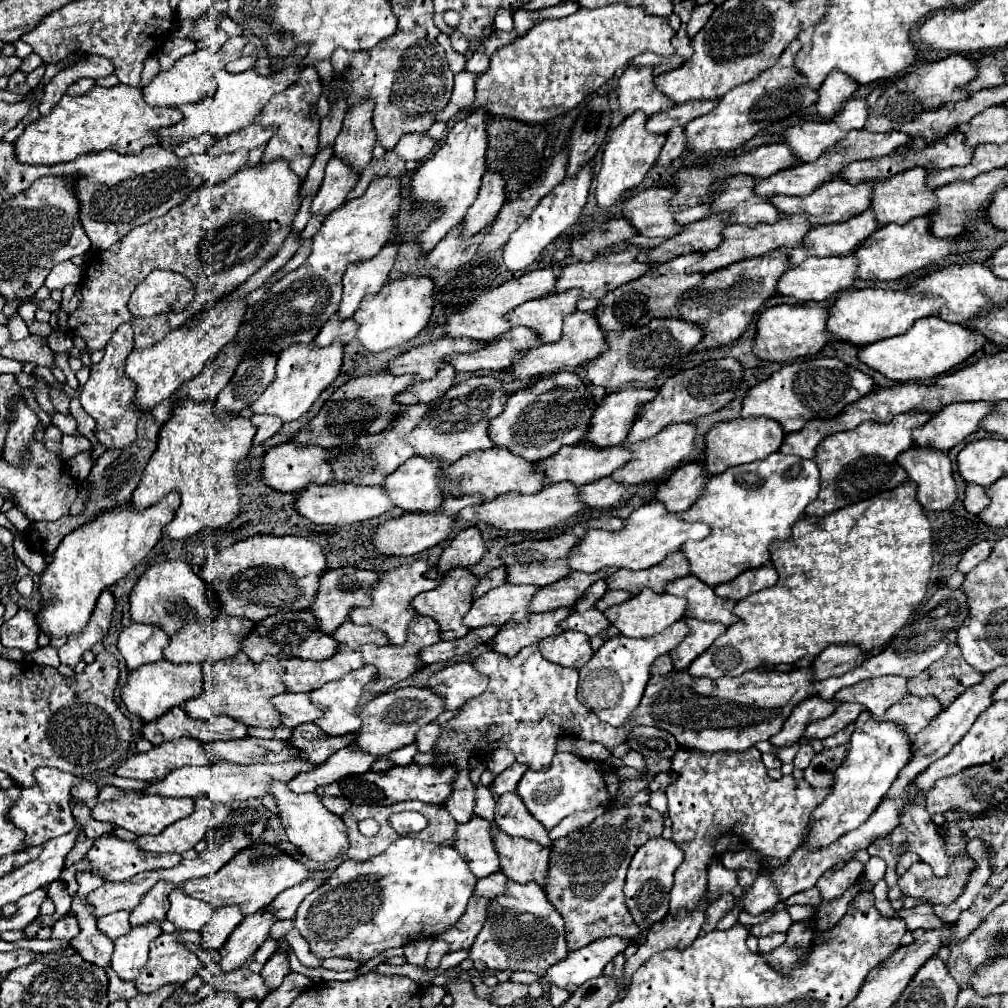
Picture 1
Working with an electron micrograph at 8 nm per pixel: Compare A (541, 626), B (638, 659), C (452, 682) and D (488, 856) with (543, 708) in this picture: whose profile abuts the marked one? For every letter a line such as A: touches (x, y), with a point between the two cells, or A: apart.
A: touches (516, 653)
B: touches (607, 722)
C: touches (486, 685)
D: touches (468, 821)

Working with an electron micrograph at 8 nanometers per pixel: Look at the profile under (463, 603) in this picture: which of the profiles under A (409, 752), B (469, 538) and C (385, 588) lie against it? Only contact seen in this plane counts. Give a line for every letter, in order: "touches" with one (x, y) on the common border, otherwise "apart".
A: apart
B: touches (455, 567)
C: touches (420, 593)

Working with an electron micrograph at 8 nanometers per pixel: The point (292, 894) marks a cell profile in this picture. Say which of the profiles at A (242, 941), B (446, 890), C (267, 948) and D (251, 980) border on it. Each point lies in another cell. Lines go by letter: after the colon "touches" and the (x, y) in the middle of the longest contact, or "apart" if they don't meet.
A: touches (273, 911)
B: touches (311, 893)
C: apart
D: apart

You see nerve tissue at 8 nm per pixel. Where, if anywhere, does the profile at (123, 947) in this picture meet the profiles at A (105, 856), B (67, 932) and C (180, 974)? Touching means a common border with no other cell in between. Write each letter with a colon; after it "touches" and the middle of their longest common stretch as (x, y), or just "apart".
A: apart
B: apart
C: touches (147, 957)

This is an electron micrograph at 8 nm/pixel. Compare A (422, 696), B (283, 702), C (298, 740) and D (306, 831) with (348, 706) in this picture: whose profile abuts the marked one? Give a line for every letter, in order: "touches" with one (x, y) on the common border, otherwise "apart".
A: touches (360, 718)
B: touches (316, 706)
C: touches (333, 735)
D: apart

